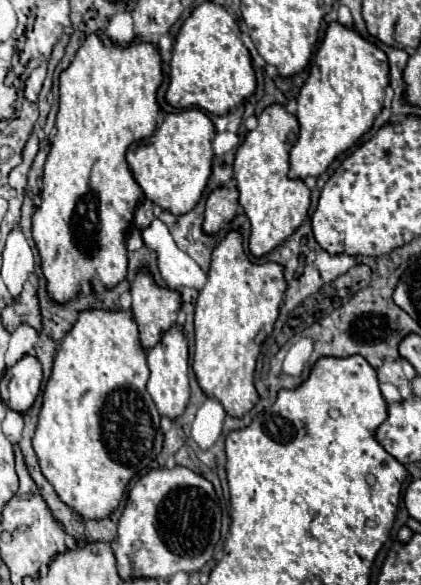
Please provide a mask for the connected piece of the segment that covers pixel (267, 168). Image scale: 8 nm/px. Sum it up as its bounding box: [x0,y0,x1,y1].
[234,103,312,257]

